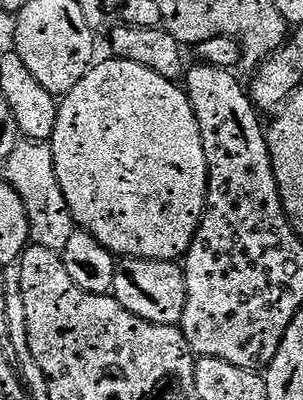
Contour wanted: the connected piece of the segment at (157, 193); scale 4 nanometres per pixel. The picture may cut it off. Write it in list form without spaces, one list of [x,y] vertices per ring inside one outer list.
[[[119,58],[111,59],[105,64],[100,62],[92,67],[86,74],[86,78],[82,78],[82,82],[78,82],[78,86],[74,86],[74,90],[70,90],[68,95],[59,101],[54,134],[50,141],[58,182],[61,183],[62,193],[65,194],[75,223],[83,231],[98,238],[98,242],[102,242],[102,246],[106,246],[106,250],[110,250],[113,256],[134,260],[179,261],[187,256],[196,237],[196,231],[200,229],[200,219],[204,217],[208,207],[208,163],[206,162],[206,150],[202,146],[198,118],[188,100],[187,91],[177,81],[167,80],[162,74],[138,62]]]

